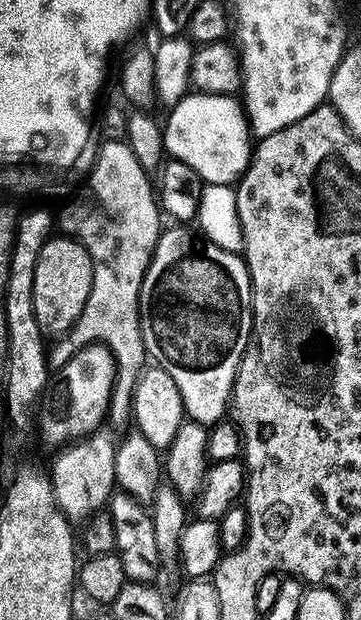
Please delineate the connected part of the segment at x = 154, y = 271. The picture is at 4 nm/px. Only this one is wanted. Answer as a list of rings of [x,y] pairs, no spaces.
[[[185,224],[162,229],[151,264],[143,276],[139,312],[145,353],[175,380],[179,396],[183,396],[185,413],[206,428],[226,417],[229,397],[245,351],[253,337],[253,301],[251,276],[240,253],[225,251],[200,233],[189,231]]]

